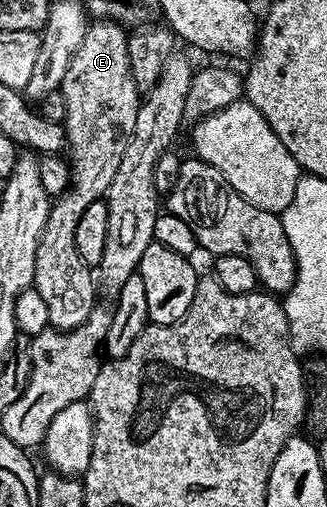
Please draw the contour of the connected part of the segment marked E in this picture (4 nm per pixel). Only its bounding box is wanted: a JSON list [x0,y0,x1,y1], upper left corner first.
[32,20,142,331]

